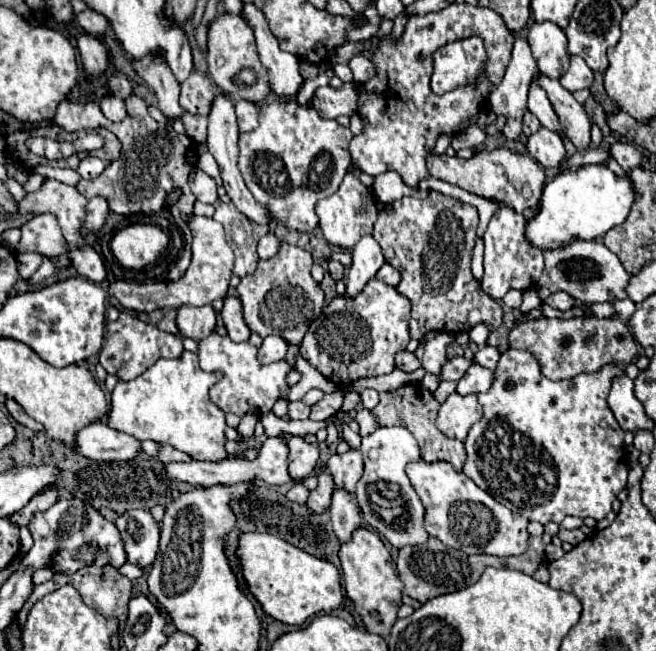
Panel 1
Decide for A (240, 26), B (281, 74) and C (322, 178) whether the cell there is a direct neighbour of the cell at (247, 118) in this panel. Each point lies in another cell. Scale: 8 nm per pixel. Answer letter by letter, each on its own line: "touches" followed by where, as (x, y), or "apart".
A: touches (248, 100)
B: apart
C: touches (257, 122)

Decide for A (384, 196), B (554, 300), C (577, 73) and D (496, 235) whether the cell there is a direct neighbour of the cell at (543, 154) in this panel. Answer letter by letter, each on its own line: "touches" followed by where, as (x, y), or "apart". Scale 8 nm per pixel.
A: apart
B: apart
C: apart
D: apart

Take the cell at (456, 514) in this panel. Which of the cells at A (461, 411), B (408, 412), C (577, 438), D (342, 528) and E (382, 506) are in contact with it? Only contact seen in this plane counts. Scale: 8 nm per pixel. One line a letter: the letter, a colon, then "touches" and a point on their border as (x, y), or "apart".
A: apart
B: touches (444, 461)
C: touches (494, 497)
D: apart
E: touches (418, 496)

